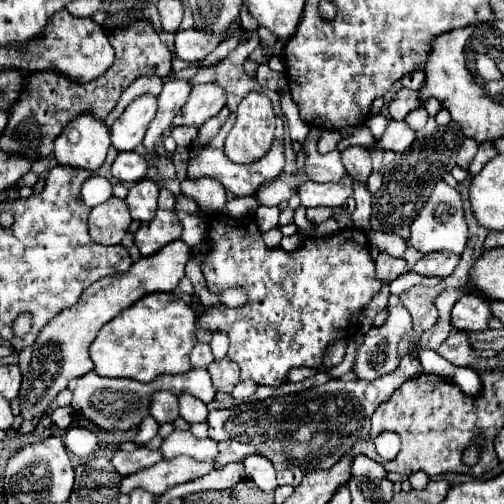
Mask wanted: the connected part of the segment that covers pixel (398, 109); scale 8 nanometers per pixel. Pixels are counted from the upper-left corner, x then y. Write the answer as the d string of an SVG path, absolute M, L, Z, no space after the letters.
M402 87L402 89L392 97L392 101L388 103L388 113L390 113L392 119L404 119L404 117L406 117L410 111L414 111L416 107L420 107L420 105L416 105L416 91Z

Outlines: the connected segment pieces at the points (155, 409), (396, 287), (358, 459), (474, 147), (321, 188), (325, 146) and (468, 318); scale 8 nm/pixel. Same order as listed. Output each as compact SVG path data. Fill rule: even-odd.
M156 393L152 397L152 413L150 413L158 423L174 423L180 413L178 413L178 397L172 393Z
M414 271L407 274L400 275L394 281L390 283L390 292L395 295L400 295L410 287L418 284L426 286L437 285L443 278L439 277L426 277L422 276Z
M356 455L352 461L352 477L358 477L358 475L382 479L382 477L386 477L386 469L380 463L368 459L366 455Z
M466 139L466 141L462 143L460 153L458 153L458 161L456 161L456 163L458 163L458 167L468 169L468 165L472 163L472 159L474 159L476 151L478 151L478 143L476 143L476 141L472 141L472 139Z
M304 181L298 189L298 197L302 199L304 207L316 207L316 205L338 207L350 197L350 193L352 193L352 185L348 185L348 181L344 181L340 185Z
M322 131L322 137L318 141L318 153L328 153L336 149L336 143L342 139L340 131Z
M462 295L458 299L458 303L454 305L452 309L452 325L456 329L462 329L462 331L486 331L488 329L488 319L492 319L492 309L490 309L490 301L484 299L484 297L476 297L476 295Z

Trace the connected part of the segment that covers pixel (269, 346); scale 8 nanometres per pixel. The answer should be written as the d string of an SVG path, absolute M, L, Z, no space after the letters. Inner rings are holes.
M224 213L210 217L208 239L212 243L210 253L202 263L206 285L212 293L220 295L226 289L240 287L246 291L248 301L236 309L216 303L208 307L198 323L210 333L226 333L230 339L228 359L240 365L240 379L254 381L258 385L280 387L288 381L288 373L294 367L320 367L324 349L334 341L350 339L360 329L360 313L370 299L380 291L382 281L374 273L374 261L370 257L370 243L360 229L340 229L328 239L306 239L296 251L284 251L280 247L270 249L262 241L262 233L252 215L232 219Z

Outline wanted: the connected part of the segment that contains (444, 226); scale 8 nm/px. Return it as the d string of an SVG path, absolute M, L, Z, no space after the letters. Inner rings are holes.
M438 181L428 203L422 207L422 211L416 215L414 223L410 225L410 245L418 249L420 253L432 253L432 251L450 251L460 255L468 241L468 227L464 221L464 209L460 193L450 187L444 181Z

